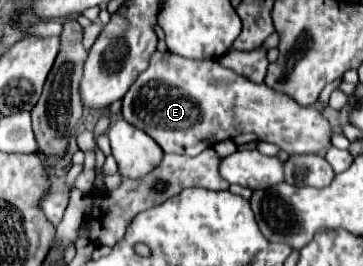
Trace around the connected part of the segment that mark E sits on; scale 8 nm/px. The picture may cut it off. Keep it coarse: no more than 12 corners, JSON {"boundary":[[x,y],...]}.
{"boundary":[[156,51],[122,117],[190,157],[256,133],[320,153],[330,123],[218,61]]}

